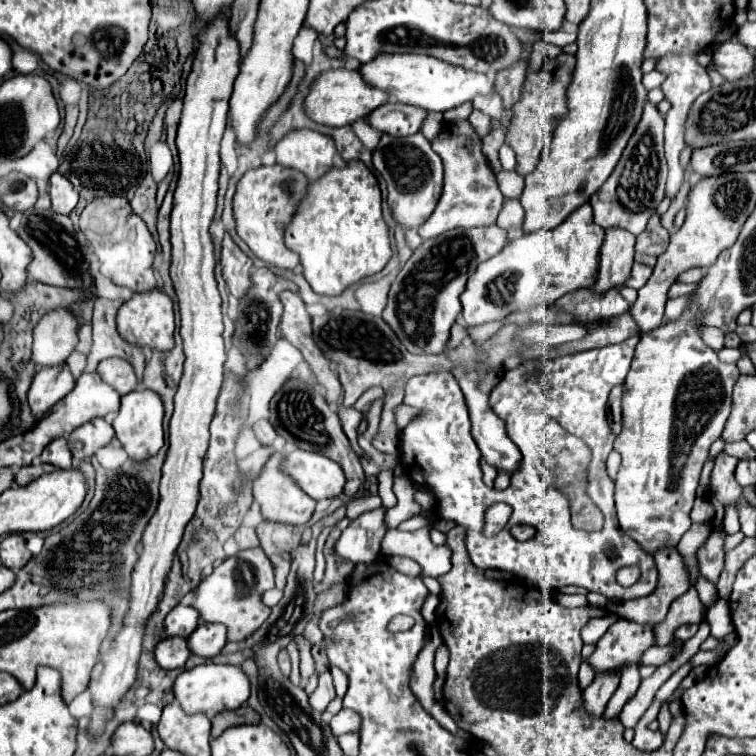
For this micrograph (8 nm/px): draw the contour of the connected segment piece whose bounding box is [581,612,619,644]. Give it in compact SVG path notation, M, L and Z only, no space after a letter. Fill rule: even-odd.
M609 612L609 614L605 614L603 618L593 618L593 620L589 620L589 622L583 626L583 630L581 630L583 642L585 642L585 644L595 644L595 642L605 634L605 630L607 630L613 622L617 622L617 620L619 620L619 614L615 614L615 612Z

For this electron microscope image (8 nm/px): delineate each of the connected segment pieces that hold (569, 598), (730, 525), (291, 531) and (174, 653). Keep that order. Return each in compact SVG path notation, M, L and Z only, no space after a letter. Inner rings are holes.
M553 594L555 602L559 602L559 606L563 608L577 608L583 606L583 602L587 602L587 598L583 594Z
M729 504L725 508L725 532L727 534L739 532L739 518L737 518L737 512L735 512L735 504Z
M263 520L257 526L257 536L261 540L261 548L265 550L267 556L271 554L281 554L281 552L291 552L295 546L301 542L301 532L307 528L305 526L291 526L291 524L279 524L279 522L269 522Z
M179 636L165 638L155 648L155 660L159 662L159 666L163 666L167 670L169 668L181 668L189 656L191 656L191 652L189 652L187 640L179 638Z

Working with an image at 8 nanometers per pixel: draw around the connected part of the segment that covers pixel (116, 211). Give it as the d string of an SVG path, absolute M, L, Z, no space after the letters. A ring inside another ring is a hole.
M121 196L95 198L85 206L79 216L79 228L93 246L97 260L101 262L101 274L111 282L129 288L131 292L147 292L155 288L157 280L153 276L153 254L155 240L147 230L145 222L133 214L129 202Z

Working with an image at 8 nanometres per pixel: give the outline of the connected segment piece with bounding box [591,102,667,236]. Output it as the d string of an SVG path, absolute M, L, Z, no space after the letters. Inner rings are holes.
M647 102L643 110L643 118L623 152L623 158L615 166L611 178L601 186L599 194L591 198L595 222L607 228L623 228L633 236L639 236L645 230L647 220L651 218L657 204L665 194L665 178L667 178L667 160L663 150L663 116L657 112L655 104Z

